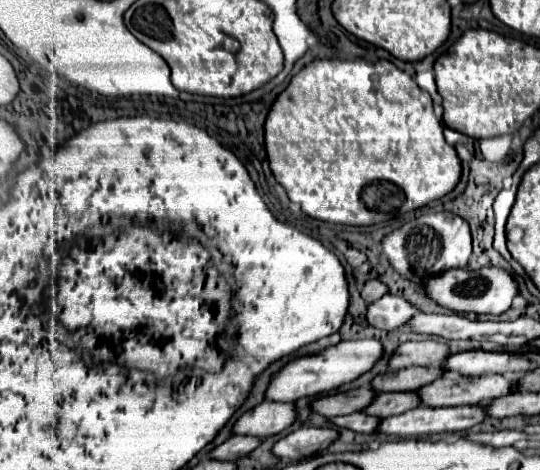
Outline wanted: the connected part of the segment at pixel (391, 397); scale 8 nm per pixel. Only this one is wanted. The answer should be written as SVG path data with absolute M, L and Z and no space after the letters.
M391 392L391 394L377 394L373 398L373 402L363 408L363 414L375 416L375 418L387 418L387 416L395 416L401 414L409 408L419 406L417 402L417 394L413 392Z

